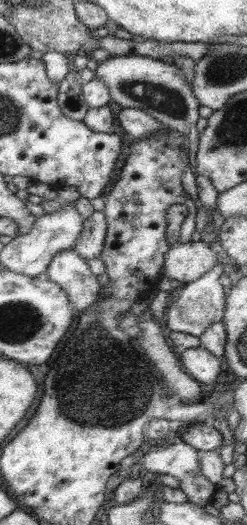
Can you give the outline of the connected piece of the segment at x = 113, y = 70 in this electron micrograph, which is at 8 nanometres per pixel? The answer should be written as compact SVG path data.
M112 56L98 64L94 70L94 80L108 87L112 102L122 108L134 108L146 112L148 116L164 123L172 130L178 130L190 142L190 153L197 151L198 102L191 90L191 84L183 78L181 71L172 63L166 64L159 59L144 56Z

